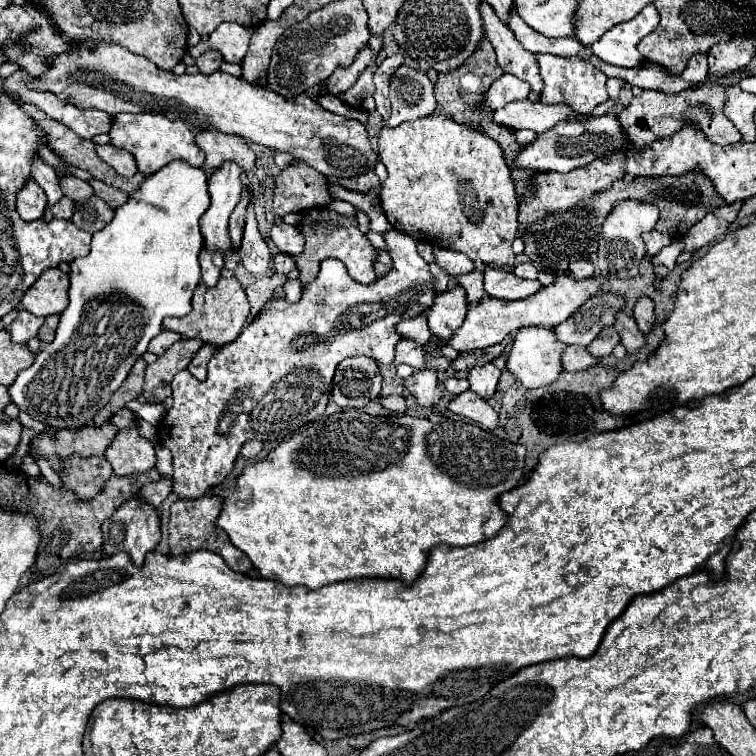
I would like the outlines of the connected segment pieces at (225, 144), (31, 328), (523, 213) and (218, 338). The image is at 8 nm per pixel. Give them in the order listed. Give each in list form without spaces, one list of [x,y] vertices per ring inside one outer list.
[[[209,128],[195,134],[195,142],[205,154],[205,168],[217,168],[227,160],[235,160],[239,166],[243,166],[243,170],[255,168],[255,154],[239,136]]]
[[[19,310],[19,316],[13,320],[13,324],[9,326],[9,332],[11,332],[11,338],[13,342],[19,342],[19,344],[25,344],[29,338],[37,336],[41,324],[45,320],[39,318],[39,316],[33,316],[29,314],[27,310]]]
[[[615,154],[611,160],[597,160],[597,162],[591,162],[589,166],[585,166],[585,168],[577,168],[577,170],[571,170],[567,174],[539,172],[533,178],[535,194],[519,204],[519,232],[517,232],[517,236],[521,238],[525,234],[529,222],[537,220],[539,216],[545,216],[545,214],[551,214],[551,212],[563,212],[567,208],[573,208],[581,200],[587,200],[589,196],[593,196],[593,192],[597,194],[601,190],[607,190],[613,180],[623,178],[623,174],[625,174],[623,164],[625,164],[623,154]]]
[[[219,278],[213,288],[207,288],[203,286],[203,282],[199,282],[193,294],[193,310],[183,318],[165,318],[163,328],[179,332],[183,338],[201,338],[203,342],[209,342],[213,346],[223,346],[233,342],[241,334],[247,316],[249,302],[237,278]]]

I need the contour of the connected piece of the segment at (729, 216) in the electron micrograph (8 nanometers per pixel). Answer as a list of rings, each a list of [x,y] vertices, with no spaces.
[[[733,202],[733,204],[727,204],[727,206],[721,206],[721,208],[713,210],[713,214],[715,214],[717,218],[727,220],[727,222],[735,222],[739,208],[741,208],[741,202]]]

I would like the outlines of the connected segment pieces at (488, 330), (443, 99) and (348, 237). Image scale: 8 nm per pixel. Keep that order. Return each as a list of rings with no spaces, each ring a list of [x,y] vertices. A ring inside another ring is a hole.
[[[557,276],[555,284],[541,288],[533,298],[523,298],[523,300],[499,300],[499,298],[485,298],[477,302],[475,306],[469,306],[465,322],[455,330],[451,340],[447,342],[451,348],[457,352],[471,352],[471,350],[483,350],[487,346],[499,344],[507,334],[517,332],[521,326],[557,326],[573,314],[585,298],[591,298],[601,290],[601,282],[597,278],[587,278],[587,280],[575,280],[571,276]]]
[[[485,40],[477,54],[473,54],[473,58],[469,58],[469,62],[465,62],[465,66],[449,72],[449,74],[439,74],[439,80],[435,84],[435,94],[437,94],[437,102],[439,102],[439,108],[443,108],[445,112],[449,112],[453,116],[455,122],[459,124],[465,124],[465,126],[471,126],[475,130],[481,130],[483,134],[487,134],[489,138],[497,140],[499,146],[503,148],[505,152],[505,160],[507,164],[511,164],[517,154],[521,152],[521,144],[517,144],[517,138],[515,138],[515,130],[513,128],[507,128],[507,126],[501,126],[493,120],[493,112],[485,112],[485,110],[477,110],[477,106],[483,102],[489,86],[501,78],[505,72],[503,68],[497,64],[497,58],[495,58],[495,50],[493,46]]]
[[[317,206],[317,208],[309,208],[301,212],[301,220],[297,224],[299,232],[305,238],[305,248],[301,254],[293,256],[297,270],[299,270],[299,280],[303,284],[303,288],[307,284],[311,284],[317,278],[319,272],[319,264],[327,258],[337,258],[347,266],[349,276],[355,282],[361,284],[373,284],[377,280],[375,276],[375,268],[373,264],[377,262],[377,248],[367,240],[367,236],[359,230],[357,220],[337,214],[335,210],[331,210],[329,206]]]

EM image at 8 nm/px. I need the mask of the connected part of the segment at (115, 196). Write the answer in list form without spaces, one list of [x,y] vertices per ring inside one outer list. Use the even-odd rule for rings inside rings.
[[[89,180],[89,184],[93,186],[93,192],[95,192],[95,196],[99,196],[101,200],[105,200],[113,210],[117,210],[121,204],[125,204],[127,202],[127,194],[125,192],[121,192],[121,190],[117,190],[117,188],[113,188],[113,186],[107,186],[107,184],[103,184],[103,182],[99,182],[99,180]]]

